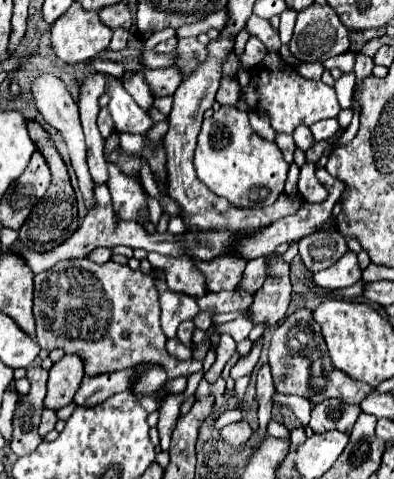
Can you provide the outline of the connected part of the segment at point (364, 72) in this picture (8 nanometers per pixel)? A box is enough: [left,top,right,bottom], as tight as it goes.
[354,53,374,85]

